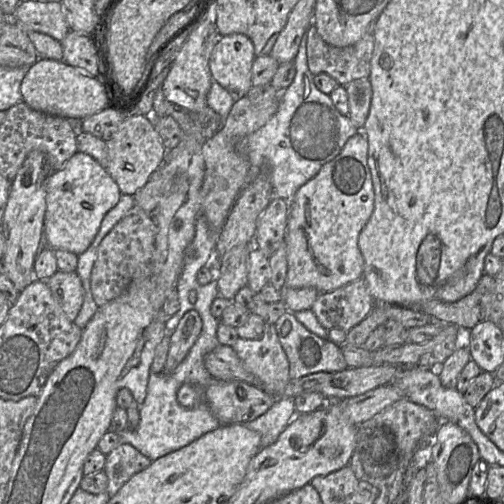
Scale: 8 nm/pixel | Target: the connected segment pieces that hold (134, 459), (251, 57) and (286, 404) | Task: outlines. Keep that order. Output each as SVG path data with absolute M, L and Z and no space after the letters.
M128 443L119 444L106 455L103 471L108 482L107 494L112 497L136 473L144 470L152 460Z
M241 33L221 36L210 56L211 75L222 87L236 96L246 95L252 87L252 65L256 58L251 39Z
M275 398L274 404L262 415L243 423L261 436L261 448L273 444L294 418L296 413L294 398Z

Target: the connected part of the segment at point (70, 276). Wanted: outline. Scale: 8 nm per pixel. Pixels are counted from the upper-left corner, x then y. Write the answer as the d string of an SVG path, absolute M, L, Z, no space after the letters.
M58 270L46 282L68 319L74 321L84 300L84 289L77 272Z

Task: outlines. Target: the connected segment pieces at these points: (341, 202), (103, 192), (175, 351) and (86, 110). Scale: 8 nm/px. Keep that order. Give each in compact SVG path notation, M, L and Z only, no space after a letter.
M359 131L349 138L341 152L325 163L290 200L285 235L287 273L284 287L313 287L322 293L362 278L364 259L358 246L358 236L374 209L374 189L368 166L368 149L368 140L364 133Z
M76 152L65 165L51 172L45 182L45 243L52 250L65 250L79 256L85 252L101 226L106 213L117 205L121 192L117 183L93 157Z
M196 310L188 311L170 336L168 356L162 372L172 373L184 360L202 330L203 322Z
M39 57L24 77L20 91L23 102L30 108L52 116L83 120L106 108L106 94L97 76L72 67L64 61Z

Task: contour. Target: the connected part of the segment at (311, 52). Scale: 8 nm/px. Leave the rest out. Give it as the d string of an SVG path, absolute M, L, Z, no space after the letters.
M316 26L308 29L307 62L315 76L326 73L339 85L347 85L360 78L369 78L375 44L375 27L368 26L366 33L355 44L334 47L319 35Z

